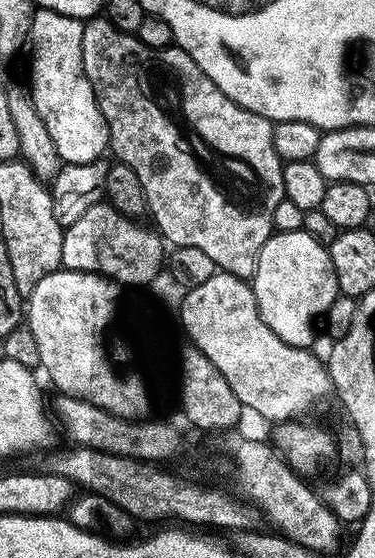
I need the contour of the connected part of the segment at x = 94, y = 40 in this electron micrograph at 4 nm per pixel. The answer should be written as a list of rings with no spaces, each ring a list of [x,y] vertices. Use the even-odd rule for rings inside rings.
[[[94,17],[85,23],[83,29],[83,69],[87,73],[87,81],[91,81],[91,89],[95,93],[97,98],[97,104],[99,109],[103,113],[103,117],[107,121],[107,129],[109,130],[109,151],[115,156],[116,162],[125,163],[135,173],[135,177],[139,177],[139,185],[143,185],[143,193],[145,194],[145,206],[148,214],[153,214],[152,226],[159,232],[162,240],[166,244],[173,247],[190,247],[191,249],[203,249],[203,253],[207,253],[207,257],[211,257],[211,261],[215,261],[215,265],[222,271],[231,273],[235,277],[249,281],[252,280],[255,269],[257,268],[257,262],[259,261],[259,253],[263,249],[263,245],[269,240],[269,236],[274,234],[273,218],[267,217],[267,215],[259,215],[259,217],[247,217],[247,215],[235,215],[235,211],[253,211],[255,205],[263,205],[269,197],[265,197],[267,193],[265,191],[271,191],[273,187],[267,187],[267,183],[263,181],[261,173],[257,171],[257,167],[253,167],[247,159],[239,157],[239,155],[233,155],[229,151],[225,151],[223,147],[217,147],[215,145],[215,139],[207,139],[199,127],[189,119],[187,115],[187,107],[185,107],[185,97],[179,97],[171,107],[163,107],[163,115],[149,103],[145,101],[147,97],[141,93],[139,85],[141,85],[141,75],[139,75],[139,69],[137,67],[143,67],[143,61],[147,57],[145,53],[147,45],[143,45],[143,41],[138,39],[136,34],[128,31],[121,31],[112,23],[107,17]]]

